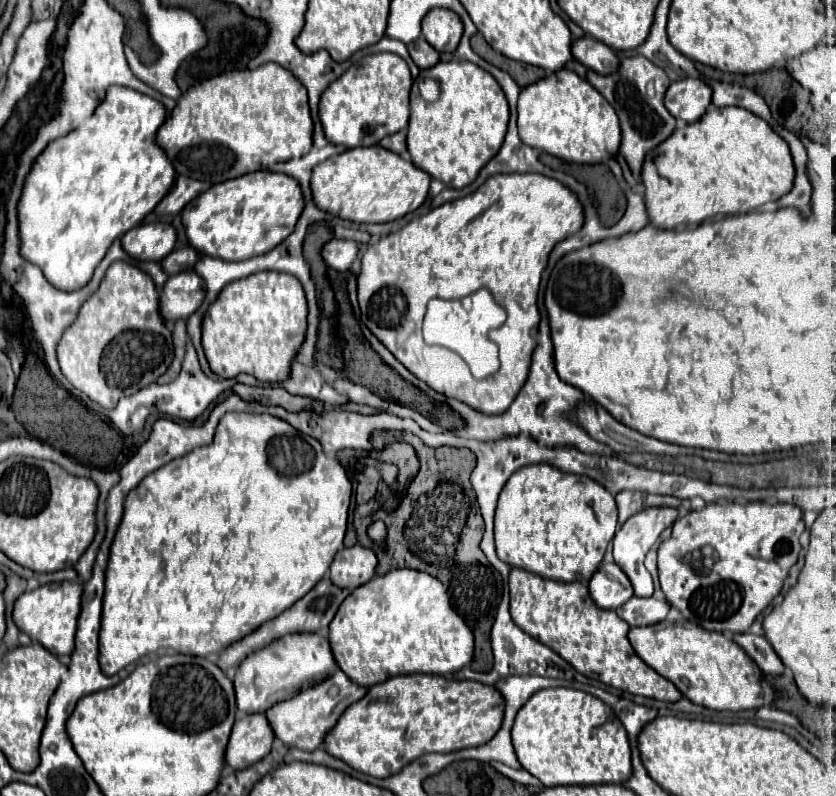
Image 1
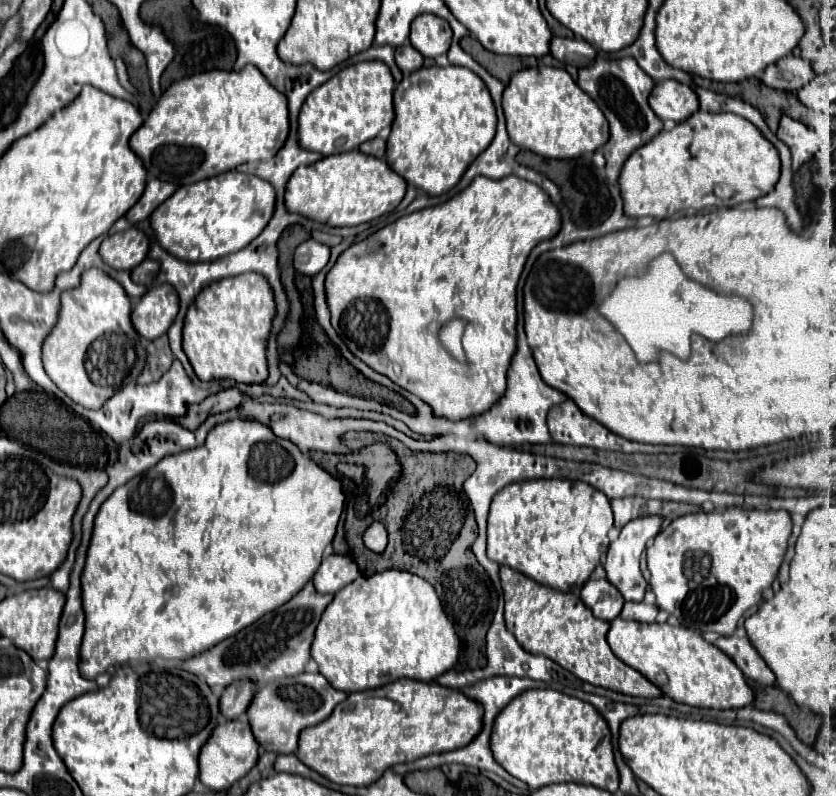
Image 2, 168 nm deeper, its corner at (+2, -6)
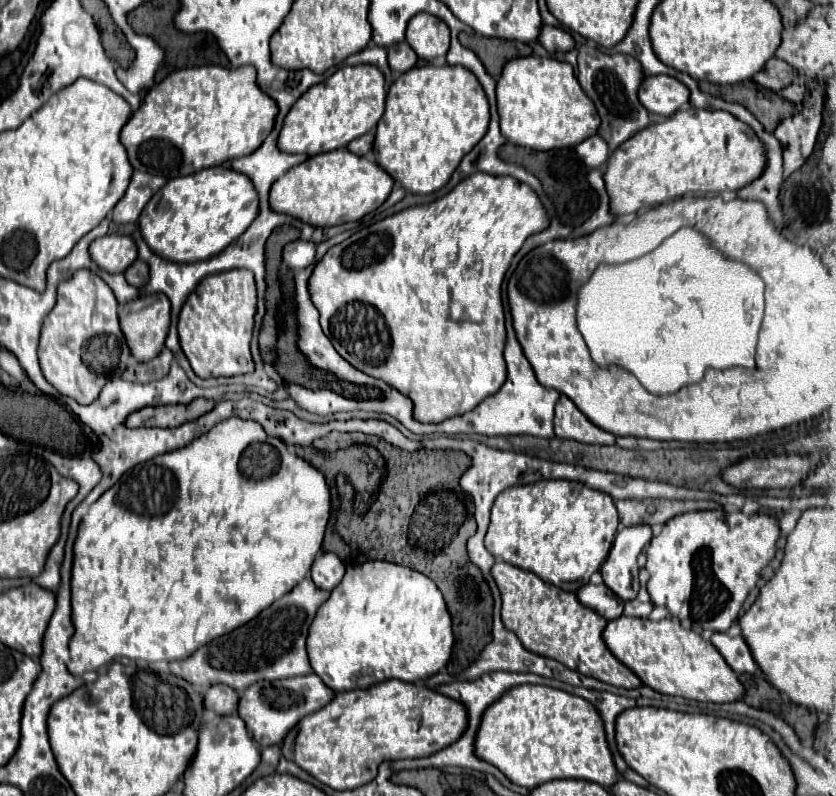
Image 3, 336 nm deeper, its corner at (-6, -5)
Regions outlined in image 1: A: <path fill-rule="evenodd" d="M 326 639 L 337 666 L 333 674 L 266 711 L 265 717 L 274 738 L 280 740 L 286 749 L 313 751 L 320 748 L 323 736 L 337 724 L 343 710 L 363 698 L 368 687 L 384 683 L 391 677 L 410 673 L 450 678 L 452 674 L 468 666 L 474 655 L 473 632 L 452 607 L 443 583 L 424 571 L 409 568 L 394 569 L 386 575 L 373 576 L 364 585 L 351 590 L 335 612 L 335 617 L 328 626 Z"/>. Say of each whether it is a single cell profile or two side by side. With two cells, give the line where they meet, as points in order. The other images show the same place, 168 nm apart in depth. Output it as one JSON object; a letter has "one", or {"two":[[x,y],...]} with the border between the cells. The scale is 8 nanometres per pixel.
{"A":{"two":[[337,666],[351,680],[366,688]]}}

